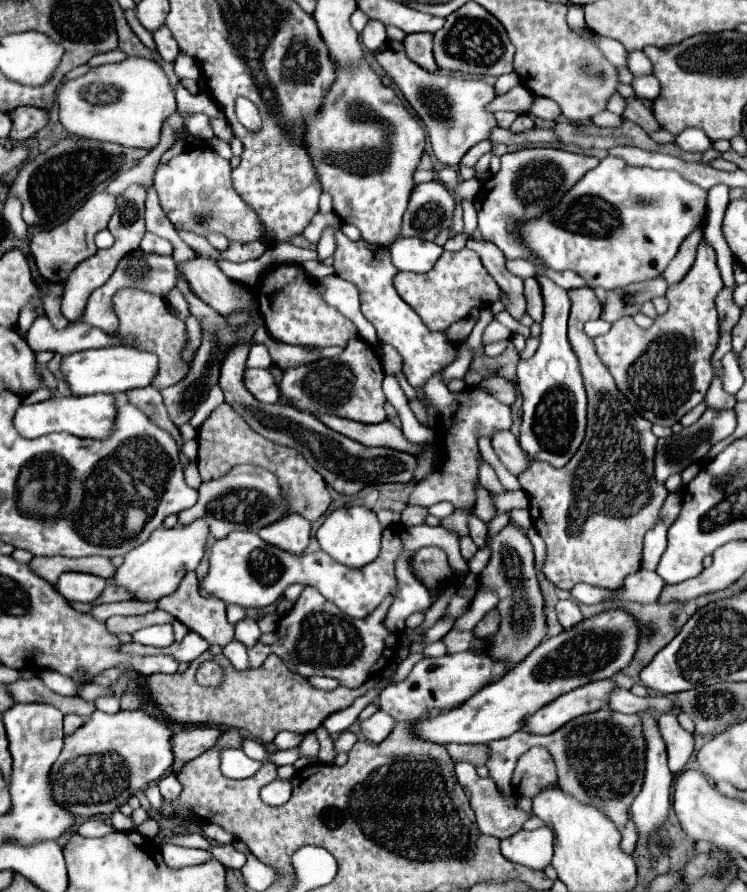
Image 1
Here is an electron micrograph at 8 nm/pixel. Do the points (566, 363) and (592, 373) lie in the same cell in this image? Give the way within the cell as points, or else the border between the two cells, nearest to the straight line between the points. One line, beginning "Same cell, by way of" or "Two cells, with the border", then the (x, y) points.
Two cells, with the border (578, 452), (586, 434), (588, 400), (579, 363), (567, 336), (571, 305), (569, 291)

